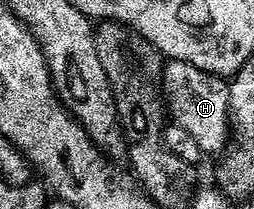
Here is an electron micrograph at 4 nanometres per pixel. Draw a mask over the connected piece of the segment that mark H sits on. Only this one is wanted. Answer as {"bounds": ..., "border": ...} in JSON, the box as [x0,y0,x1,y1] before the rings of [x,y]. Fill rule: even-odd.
{"bounds":[163,59,232,157],"border":[[[167,59],[163,64],[163,93],[170,118],[191,134],[204,153],[215,157],[228,146],[232,134],[231,105],[229,83],[224,76],[197,69],[197,65],[189,65],[189,61]]]}

